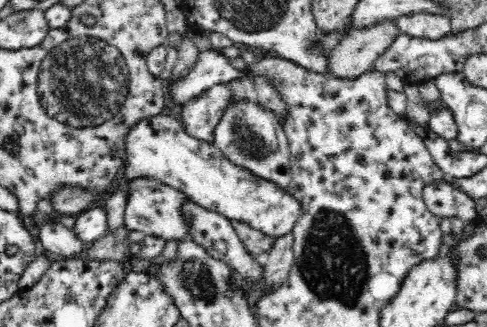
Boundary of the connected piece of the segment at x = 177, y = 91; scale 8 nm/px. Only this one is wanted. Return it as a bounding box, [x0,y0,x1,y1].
[171,49,245,108]

